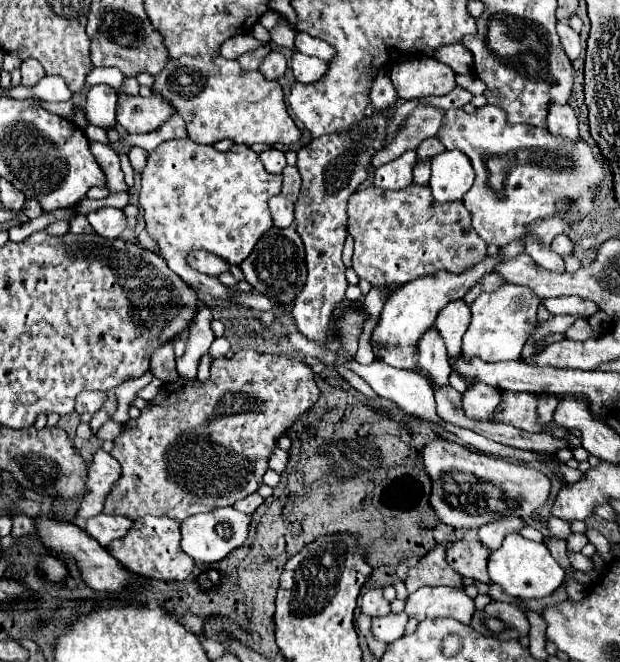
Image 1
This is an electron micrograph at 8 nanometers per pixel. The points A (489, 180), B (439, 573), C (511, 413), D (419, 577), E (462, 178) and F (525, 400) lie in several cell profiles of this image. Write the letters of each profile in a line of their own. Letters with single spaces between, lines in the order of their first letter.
A
B D
C F
E

